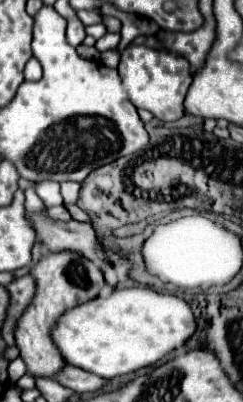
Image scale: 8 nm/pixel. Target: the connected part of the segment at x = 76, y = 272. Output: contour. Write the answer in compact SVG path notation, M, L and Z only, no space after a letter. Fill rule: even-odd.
M62 251L58 255L48 253L32 267L32 275L36 277L38 291L34 297L34 303L26 309L26 315L18 321L16 335L18 335L18 349L27 371L34 372L36 377L54 377L58 371L66 367L66 361L62 359L54 339L52 329L56 327L60 315L64 315L68 309L74 309L86 301L92 301L100 295L104 287L104 275L100 267L88 259L82 259L82 255L74 255L72 251Z

